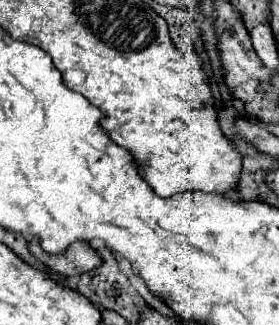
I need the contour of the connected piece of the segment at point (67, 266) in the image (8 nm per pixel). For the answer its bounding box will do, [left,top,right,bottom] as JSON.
[38,241,102,277]

